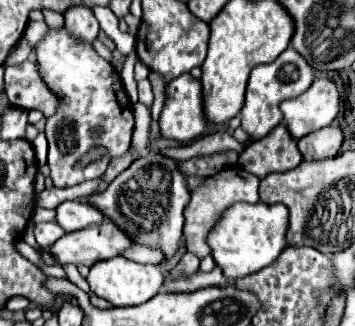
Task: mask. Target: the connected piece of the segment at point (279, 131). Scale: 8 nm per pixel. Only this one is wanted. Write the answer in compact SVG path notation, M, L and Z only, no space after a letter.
M279 124L271 130L271 136L247 144L239 156L239 166L263 178L269 172L287 172L299 166L301 160L303 156L297 148L297 140L287 132L285 124Z

